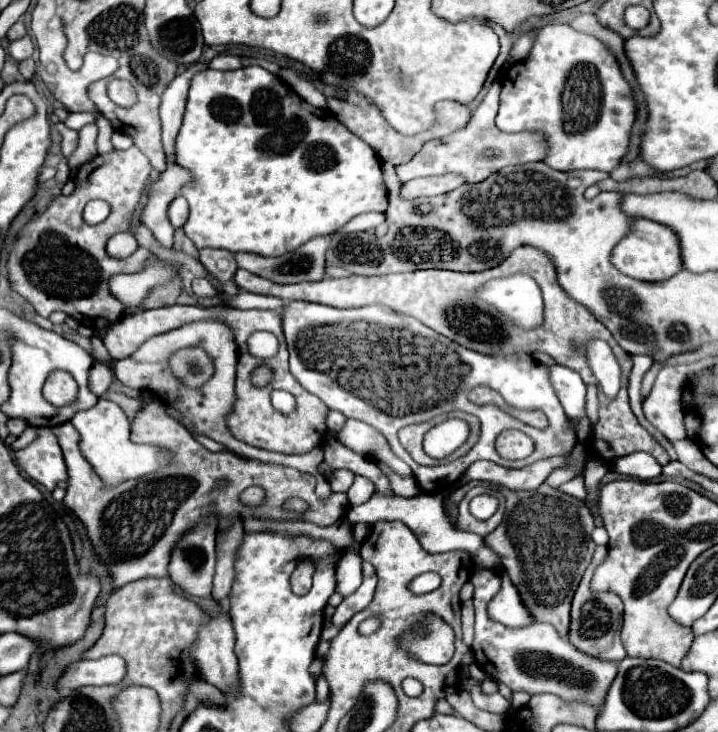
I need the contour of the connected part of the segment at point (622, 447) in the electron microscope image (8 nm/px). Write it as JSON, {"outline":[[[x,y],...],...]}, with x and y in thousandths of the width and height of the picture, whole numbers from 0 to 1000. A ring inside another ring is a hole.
{"outline":[[[850,470],[850,475],[852,475],[852,481],[855,481],[855,486],[858,486],[864,503],[866,503],[866,530],[864,530],[861,541],[858,541],[852,549],[841,549],[841,555],[836,555],[836,560],[833,560],[836,571],[833,571],[833,579],[825,582],[825,593],[827,593],[827,598],[836,598],[838,604],[847,607],[847,612],[850,612],[852,620],[855,620],[855,626],[866,626],[866,623],[875,623],[875,620],[883,620],[883,617],[900,617],[900,620],[905,620],[908,626],[914,626],[916,634],[925,637],[925,634],[933,631],[928,615],[925,615],[911,598],[905,598],[905,593],[889,579],[889,574],[886,574],[886,568],[880,566],[877,552],[875,552],[872,522],[875,522],[875,511],[877,511],[877,503],[880,503],[880,492],[877,492],[875,481],[869,481],[861,470]]]}

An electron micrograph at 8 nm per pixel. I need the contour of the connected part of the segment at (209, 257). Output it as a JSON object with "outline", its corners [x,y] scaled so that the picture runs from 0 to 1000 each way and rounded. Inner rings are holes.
{"outline":[[[279,342],[279,358],[295,380],[309,385],[315,402],[331,402],[331,391],[323,385],[323,374],[331,366],[326,352],[323,352],[323,344],[315,344],[315,342]]]}

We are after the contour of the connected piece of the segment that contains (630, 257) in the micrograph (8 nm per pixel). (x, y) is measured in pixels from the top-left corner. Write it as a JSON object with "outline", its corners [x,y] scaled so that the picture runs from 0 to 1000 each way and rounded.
{"outline":[[[900,298],[880,301],[877,317],[855,336],[850,355],[866,374],[886,380],[886,383],[900,383],[900,385],[925,383],[950,369],[942,320],[936,322],[936,314],[930,314],[928,309],[919,309],[914,303],[905,303]]]}

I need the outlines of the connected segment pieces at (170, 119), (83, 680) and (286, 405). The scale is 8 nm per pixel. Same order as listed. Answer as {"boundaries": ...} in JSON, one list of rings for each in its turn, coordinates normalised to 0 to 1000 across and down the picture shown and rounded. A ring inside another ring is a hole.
{"boundaries":[[[[267,87],[256,101],[245,104],[237,112],[237,117],[231,120],[231,126],[226,128],[223,164],[226,164],[226,194],[228,194],[228,208],[231,208],[234,221],[242,221],[242,191],[245,191],[245,183],[248,183],[251,169],[253,169],[253,156],[256,156],[256,145],[259,145],[265,107],[273,98],[287,96],[287,93],[290,93],[287,87]]],[[[145,896],[136,902],[111,902],[103,904],[92,921],[84,926],[84,943],[106,943],[111,937],[142,937],[164,934],[173,926],[173,899]]],[[[382,533],[379,536],[379,552],[384,560],[390,563],[404,563],[409,560],[409,546],[407,546],[407,538],[396,536],[396,533]]]]}

